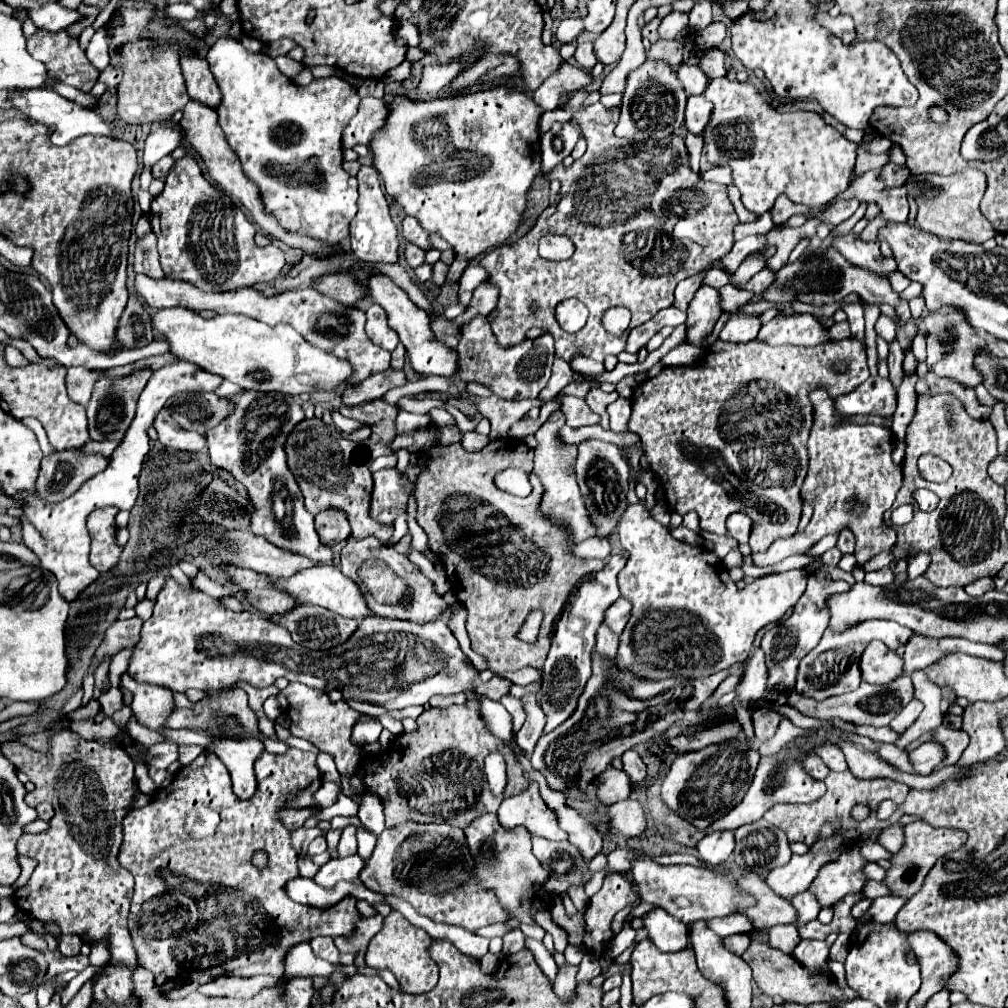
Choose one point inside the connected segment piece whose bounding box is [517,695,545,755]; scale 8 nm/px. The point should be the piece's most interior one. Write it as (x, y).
(533, 729)

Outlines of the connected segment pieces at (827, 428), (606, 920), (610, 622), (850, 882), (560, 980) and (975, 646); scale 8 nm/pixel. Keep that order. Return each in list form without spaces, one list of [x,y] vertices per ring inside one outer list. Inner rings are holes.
[[[823,388],[813,391],[809,399],[814,409],[814,421],[807,445],[809,471],[801,487],[801,499],[811,503],[813,517],[803,533],[795,533],[789,539],[777,539],[765,553],[753,553],[753,563],[759,567],[781,563],[791,555],[801,555],[809,551],[815,541],[827,533],[839,533],[843,527],[851,529],[859,539],[859,563],[865,563],[873,555],[889,551],[895,545],[895,531],[883,525],[883,513],[893,505],[895,493],[901,487],[901,467],[891,459],[893,433],[885,427],[849,423],[848,417],[840,417],[833,411],[833,401]],[[857,501],[867,503],[863,519],[851,515],[851,507]]]
[[[623,873],[605,875],[603,887],[589,899],[589,907],[585,911],[587,933],[583,941],[589,953],[601,955],[605,951],[611,939],[613,915],[631,903],[637,903],[637,893],[627,877]]]
[[[619,597],[619,599],[605,611],[605,621],[603,621],[603,623],[607,623],[607,627],[611,627],[611,631],[619,635],[619,633],[623,631],[625,623],[629,621],[629,615],[631,615],[631,603],[629,603],[627,599]]]
[[[847,847],[839,859],[819,869],[819,875],[811,883],[809,891],[817,897],[821,907],[835,905],[847,893],[861,891],[867,877],[863,875],[865,859],[859,853],[859,847]]]
[[[567,965],[565,969],[559,969],[559,975],[555,979],[555,995],[563,1001],[563,1003],[569,1003],[575,999],[575,987],[577,987],[577,981],[575,981],[575,973],[577,973],[577,967],[573,965]]]
[[[913,635],[909,643],[897,649],[897,655],[905,659],[905,673],[913,673],[919,669],[925,669],[933,661],[937,661],[945,653],[967,653],[975,657],[985,657],[991,661],[1001,661],[1003,651],[997,649],[995,645],[985,645],[985,643],[971,643],[967,639],[957,639],[957,637],[943,637],[943,639],[929,639],[925,635]]]

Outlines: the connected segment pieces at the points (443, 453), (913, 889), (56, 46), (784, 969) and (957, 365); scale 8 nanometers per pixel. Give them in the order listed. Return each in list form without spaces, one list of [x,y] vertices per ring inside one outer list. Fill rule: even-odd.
[[[497,439],[489,441],[489,445],[477,453],[465,451],[459,443],[433,445],[423,451],[423,457],[425,465],[421,467],[421,473],[417,477],[417,521],[429,535],[429,545],[443,563],[451,589],[455,591],[459,603],[467,609],[471,649],[487,659],[487,669],[495,675],[523,667],[543,669],[551,647],[551,635],[555,633],[555,623],[571,591],[579,581],[603,569],[605,561],[573,557],[563,527],[555,521],[545,519],[537,511],[543,487],[539,483],[539,477],[533,473],[533,451],[525,443],[513,439]],[[505,469],[529,471],[529,481],[533,485],[529,497],[519,499],[495,485],[495,475]],[[531,611],[543,613],[543,625],[537,641],[525,643],[517,635]]]
[[[917,821],[917,823],[905,825],[903,835],[905,835],[903,847],[891,857],[891,867],[887,869],[883,883],[889,887],[891,895],[909,899],[921,889],[923,879],[929,873],[929,869],[935,865],[935,861],[945,853],[959,849],[967,841],[967,833],[941,833],[941,829],[935,829],[923,821]]]
[[[37,31],[27,39],[27,51],[47,65],[49,75],[59,77],[67,85],[91,91],[97,81],[99,71],[91,67],[85,51],[79,49],[77,39],[69,37],[65,31]]]
[[[753,941],[741,957],[753,969],[753,979],[755,979],[757,987],[769,997],[781,997],[785,1001],[803,1003],[803,1005],[819,1003],[819,1001],[831,1001],[831,999],[845,1001],[845,999],[855,999],[857,997],[857,993],[853,989],[845,989],[845,991],[839,989],[833,977],[813,977],[813,975],[809,975],[791,955],[785,955],[785,953],[781,953],[781,951],[777,951],[769,945]]]
[[[941,309],[939,313],[931,313],[925,317],[925,329],[929,331],[927,337],[927,367],[931,373],[939,377],[953,379],[963,387],[977,387],[981,383],[981,375],[973,367],[973,355],[985,349],[985,339],[979,339],[975,329],[963,319],[957,309]]]

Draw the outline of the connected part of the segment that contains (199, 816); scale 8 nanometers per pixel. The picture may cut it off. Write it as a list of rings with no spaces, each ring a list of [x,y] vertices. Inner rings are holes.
[[[289,749],[285,755],[265,751],[255,761],[257,791],[249,801],[241,801],[233,793],[231,775],[223,761],[215,753],[203,751],[193,763],[181,767],[173,781],[167,787],[161,787],[145,807],[133,809],[125,815],[119,863],[135,877],[129,933],[139,965],[155,975],[155,983],[165,999],[183,999],[203,983],[231,971],[231,963],[199,967],[195,959],[179,959],[179,955],[175,955],[175,943],[179,943],[179,935],[183,935],[187,909],[187,867],[207,863],[209,869],[211,853],[213,867],[229,867],[235,871],[231,875],[243,875],[237,881],[243,881],[243,893],[247,893],[245,907],[259,903],[259,907],[271,915],[271,935],[275,935],[275,939],[271,939],[271,963],[283,963],[283,953],[295,943],[311,941],[319,936],[343,937],[355,929],[361,919],[355,897],[345,897],[327,909],[315,909],[291,901],[283,889],[289,879],[299,877],[299,869],[297,853],[289,841],[289,831],[277,819],[277,811],[315,805],[313,793],[321,785],[321,773],[315,759],[315,753],[299,749]],[[205,773],[213,773],[213,777]],[[209,831],[216,833],[211,835]],[[255,847],[267,847],[269,869],[257,871],[249,863]],[[239,865],[241,869],[237,869]]]

